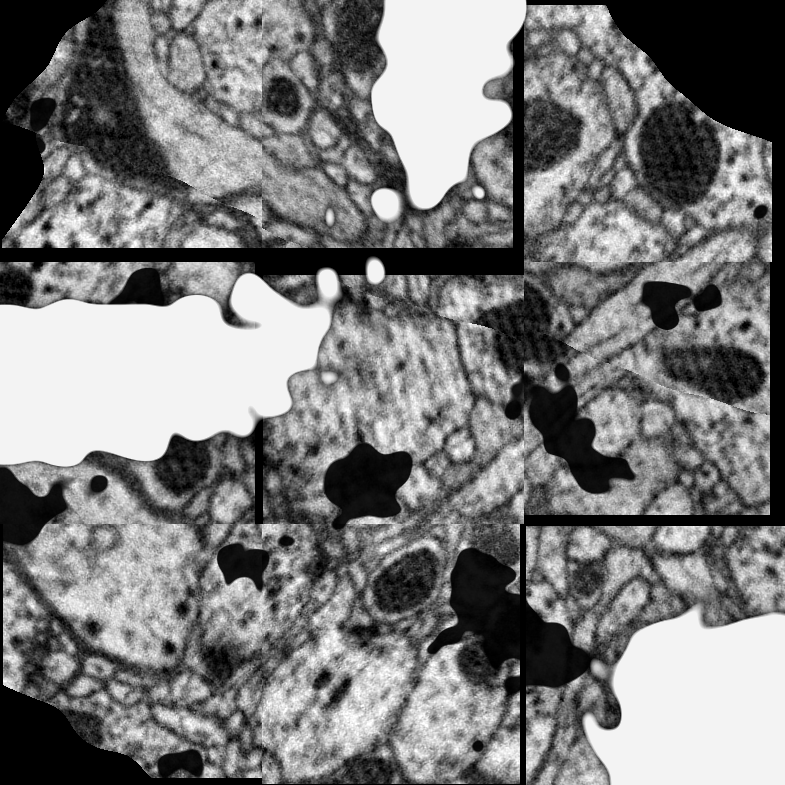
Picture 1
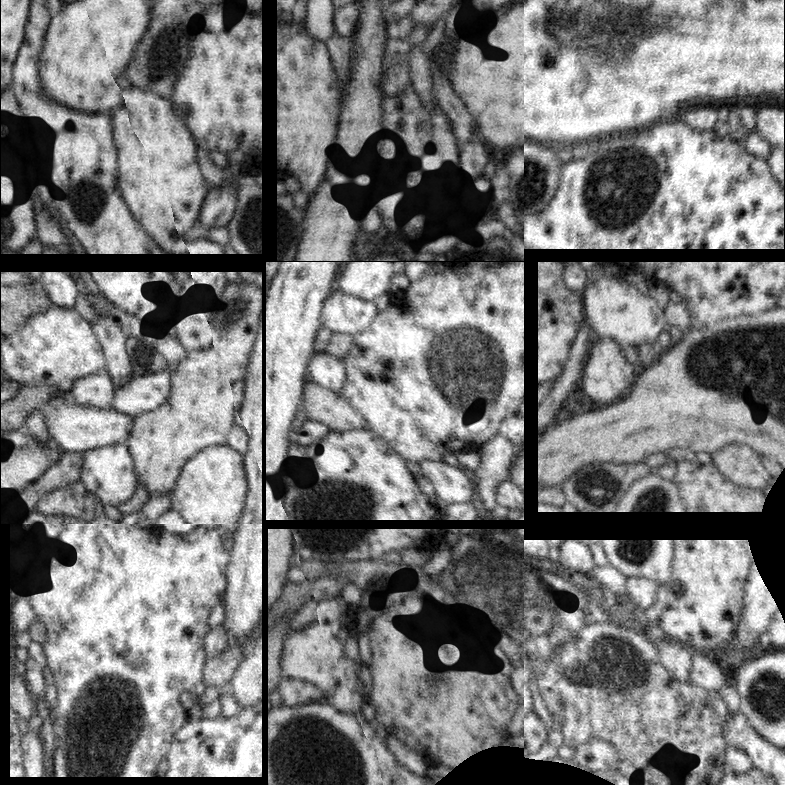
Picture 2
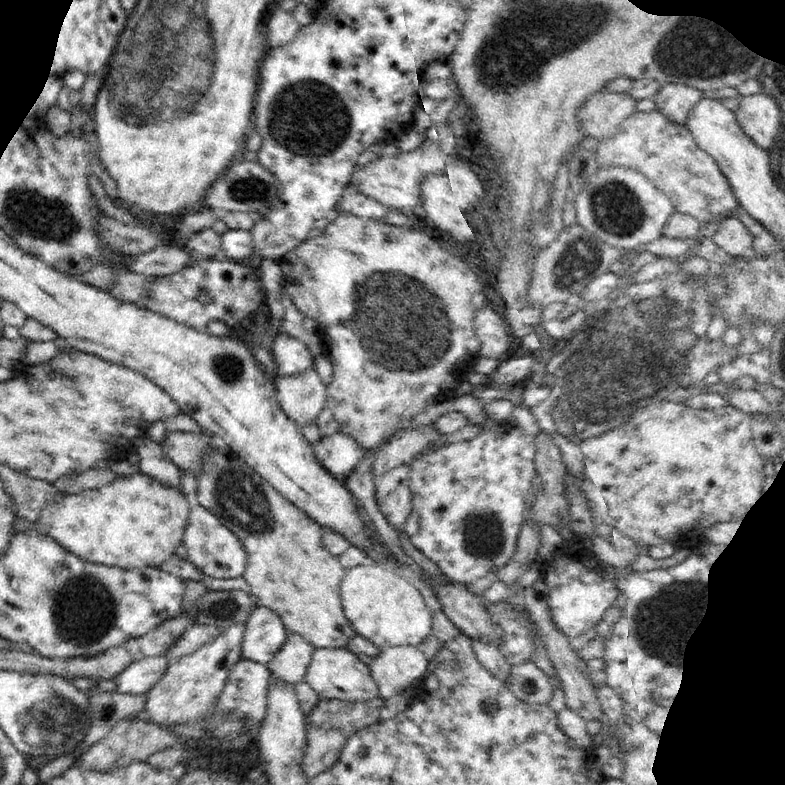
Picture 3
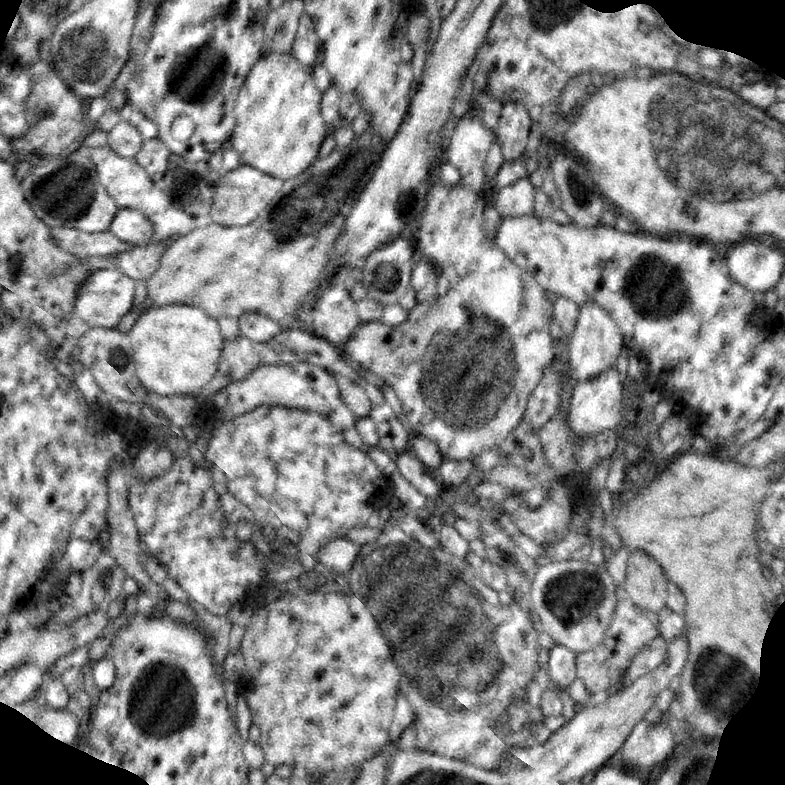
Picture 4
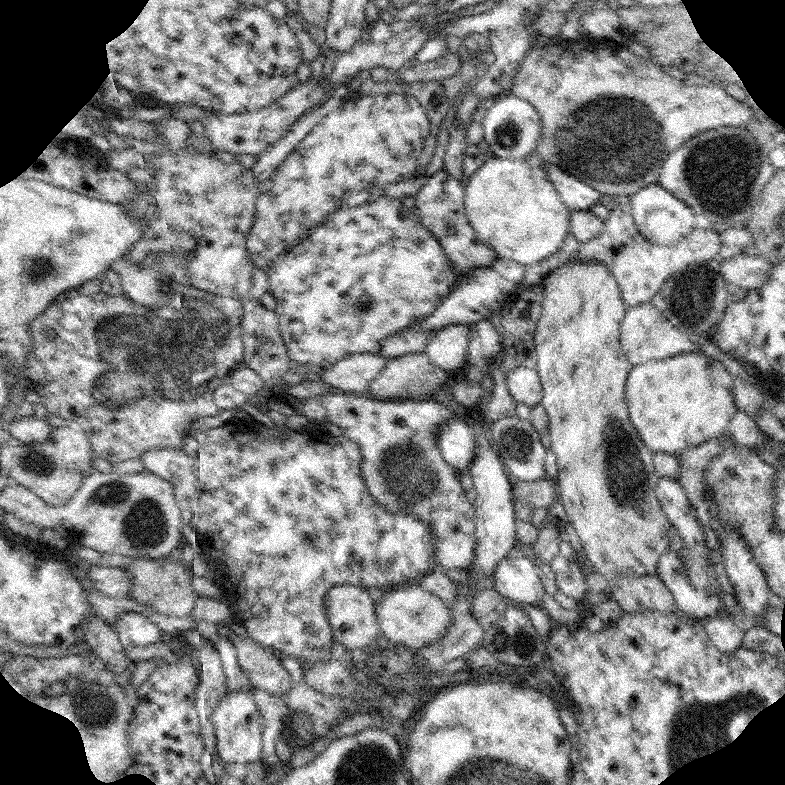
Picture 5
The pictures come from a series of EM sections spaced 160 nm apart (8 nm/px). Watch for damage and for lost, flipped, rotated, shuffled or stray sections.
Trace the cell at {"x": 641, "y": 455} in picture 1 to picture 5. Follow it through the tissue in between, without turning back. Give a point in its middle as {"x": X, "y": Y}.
{"x": 606, "y": 483}

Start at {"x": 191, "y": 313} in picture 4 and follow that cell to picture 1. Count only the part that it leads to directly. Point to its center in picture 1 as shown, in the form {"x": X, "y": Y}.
{"x": 602, "y": 428}

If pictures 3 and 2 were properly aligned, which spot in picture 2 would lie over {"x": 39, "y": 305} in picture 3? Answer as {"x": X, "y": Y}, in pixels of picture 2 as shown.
{"x": 356, "y": 9}

